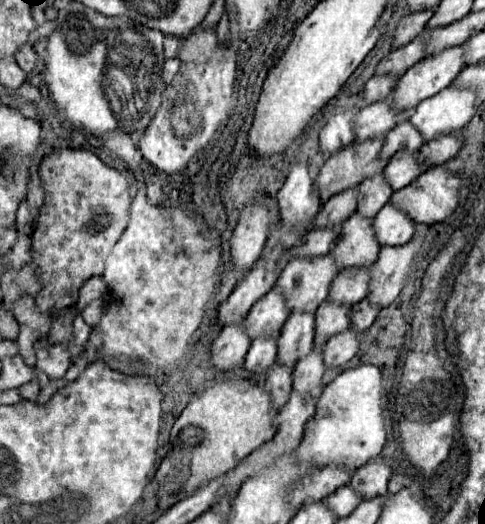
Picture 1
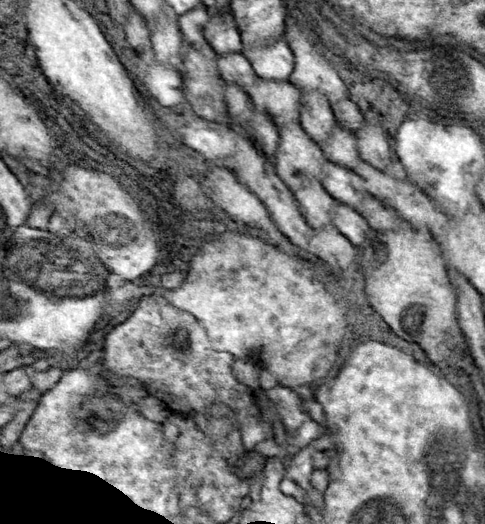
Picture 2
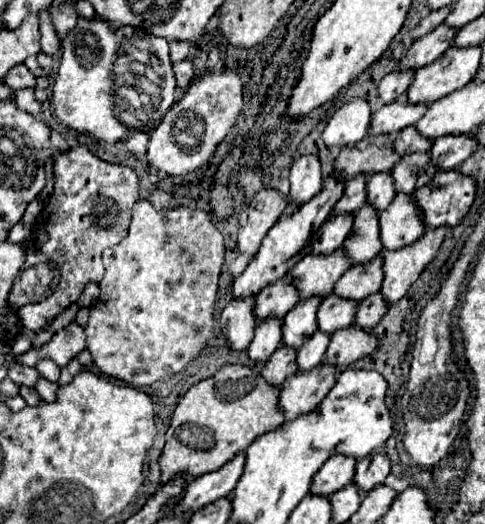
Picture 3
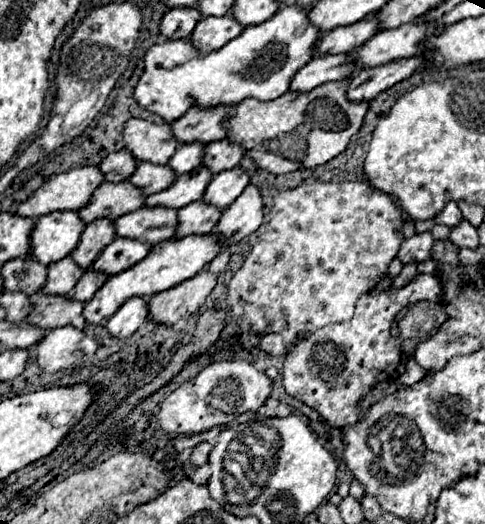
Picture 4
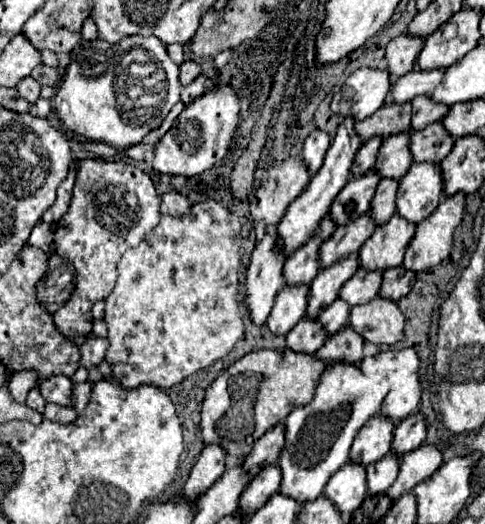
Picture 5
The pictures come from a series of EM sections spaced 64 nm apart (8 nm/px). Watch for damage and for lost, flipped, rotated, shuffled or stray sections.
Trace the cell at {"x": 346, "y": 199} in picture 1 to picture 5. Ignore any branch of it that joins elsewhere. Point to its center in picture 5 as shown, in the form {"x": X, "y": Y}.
{"x": 364, "y": 162}

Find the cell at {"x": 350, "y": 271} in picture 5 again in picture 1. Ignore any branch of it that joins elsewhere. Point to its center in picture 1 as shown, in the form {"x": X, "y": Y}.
{"x": 297, "y": 338}

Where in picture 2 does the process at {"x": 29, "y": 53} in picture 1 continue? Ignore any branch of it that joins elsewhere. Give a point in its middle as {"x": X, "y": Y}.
{"x": 11, "y": 358}

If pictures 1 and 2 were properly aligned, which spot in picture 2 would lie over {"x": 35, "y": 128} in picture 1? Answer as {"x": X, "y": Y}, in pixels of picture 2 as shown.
{"x": 72, "y": 375}

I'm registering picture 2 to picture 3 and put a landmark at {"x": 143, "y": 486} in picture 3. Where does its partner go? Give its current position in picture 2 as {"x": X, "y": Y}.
{"x": 449, "y": 374}

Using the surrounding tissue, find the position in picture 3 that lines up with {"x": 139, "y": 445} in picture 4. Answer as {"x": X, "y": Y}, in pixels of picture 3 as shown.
{"x": 247, "y": 58}

